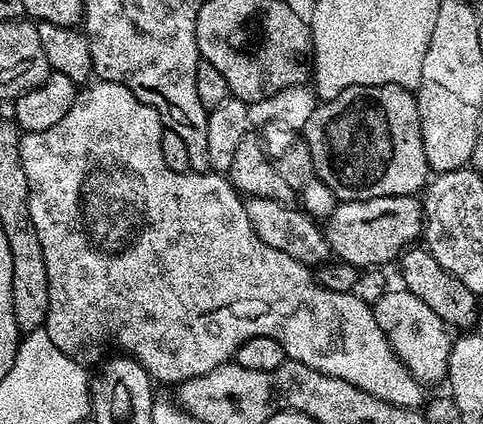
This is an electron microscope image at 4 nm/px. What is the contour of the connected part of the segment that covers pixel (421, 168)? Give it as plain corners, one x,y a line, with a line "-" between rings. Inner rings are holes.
398,84
381,86
351,86
334,100
320,102
306,120
302,131
304,143
310,148
312,172
322,184
330,188
340,202
365,202
382,196
416,196
425,189
430,169
422,144
422,128
416,94

